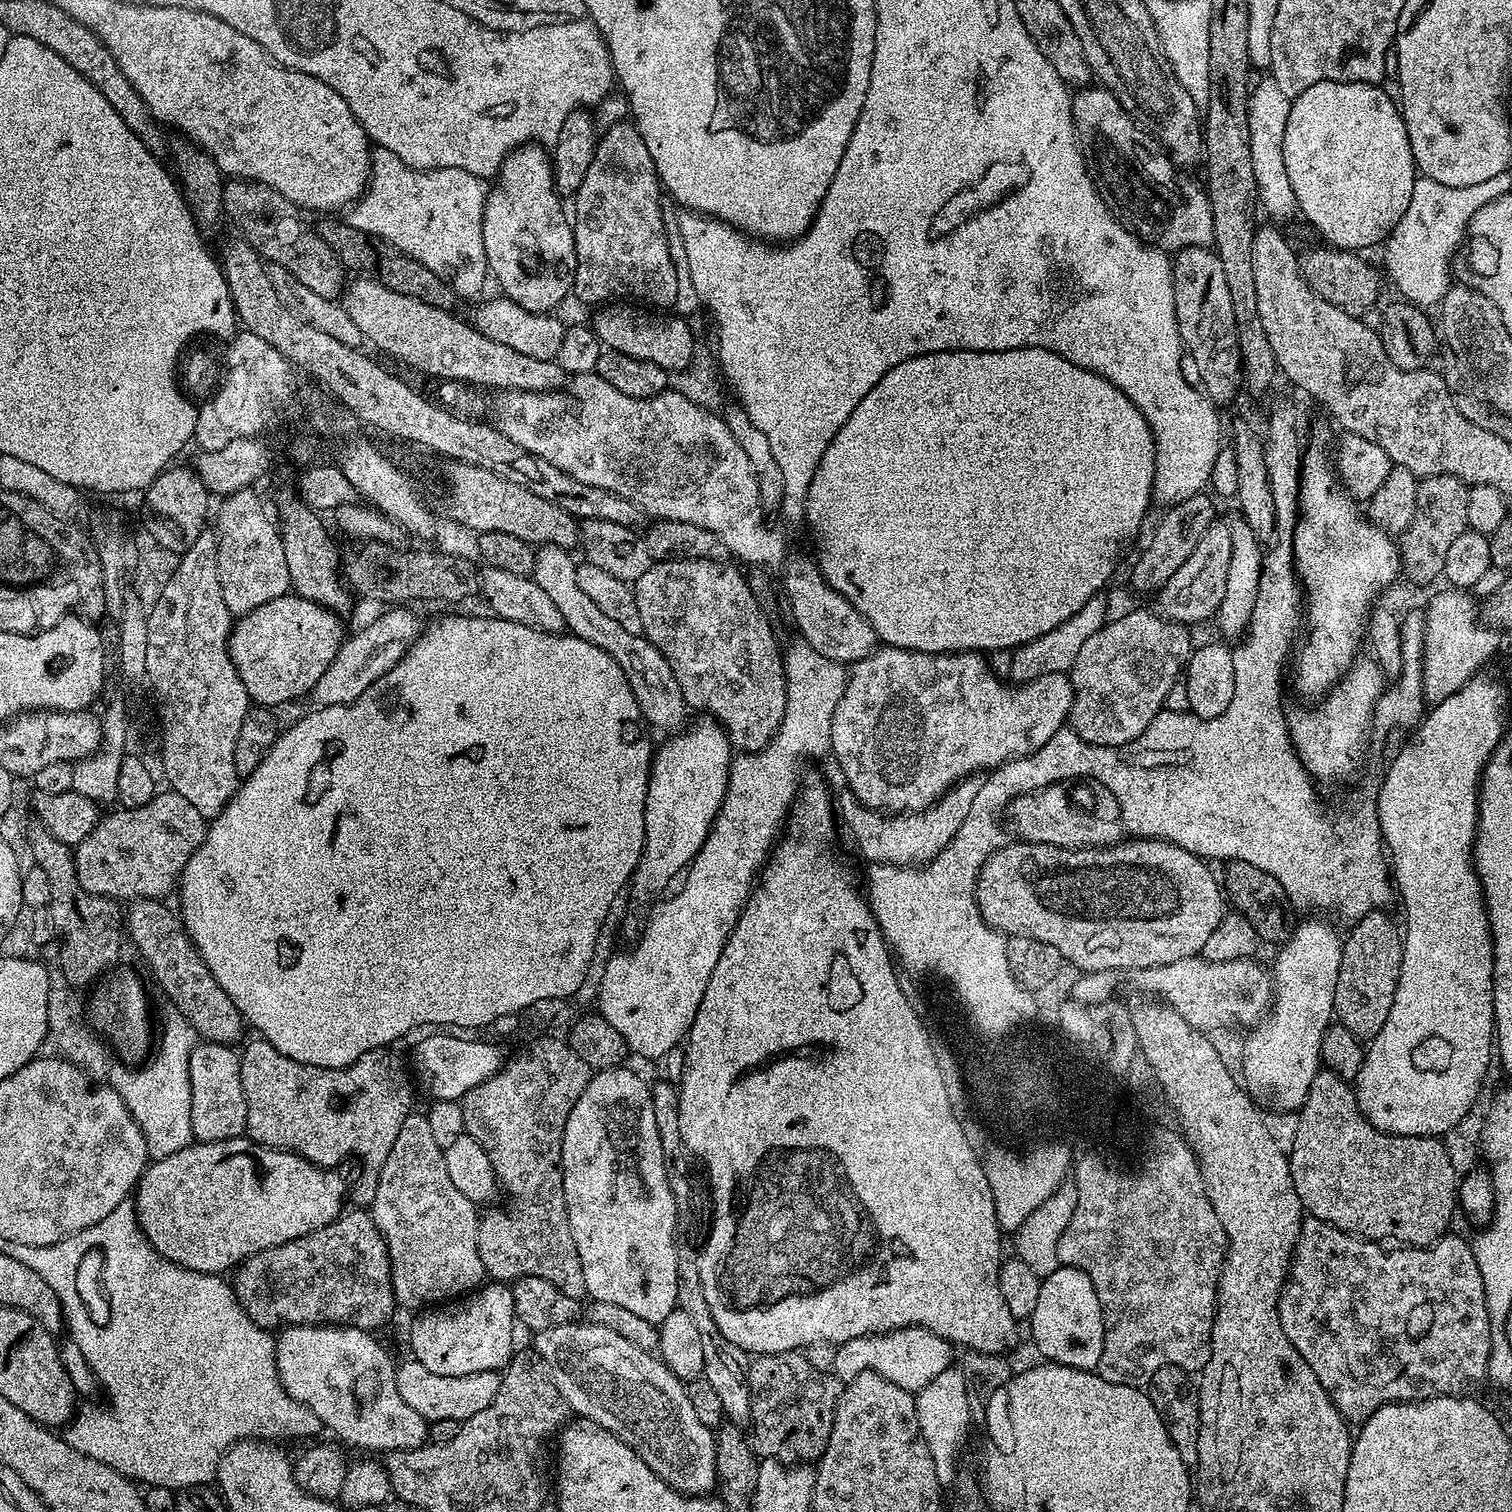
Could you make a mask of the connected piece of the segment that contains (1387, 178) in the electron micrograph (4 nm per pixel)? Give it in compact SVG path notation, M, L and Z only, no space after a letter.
M1323 80L1310 90L1302 90L1292 100L1290 106L1290 118L1286 118L1286 138L1282 138L1282 158L1286 166L1286 174L1290 174L1290 186L1294 186L1294 198L1299 215L1304 215L1314 227L1320 231L1320 236L1325 245L1337 250L1364 250L1360 248L1372 248L1383 245L1388 235L1398 226L1402 214L1410 206L1412 191L1418 179L1418 169L1414 162L1414 154L1410 150L1410 138L1406 134L1404 119L1400 113L1397 101L1392 100L1383 92L1383 87L1374 84L1339 84Z

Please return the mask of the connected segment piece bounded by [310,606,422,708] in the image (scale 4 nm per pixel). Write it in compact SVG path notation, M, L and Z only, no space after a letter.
M411 607L389 608L392 608L389 612L382 613L377 620L370 621L365 628L358 629L353 636L351 633L345 639L338 654L334 654L334 662L330 662L326 674L322 674L318 682L314 682L310 693L313 705L325 708L354 702L354 698L366 694L366 690L370 690L370 686L374 686L374 682L378 682L378 678L386 674L386 670L393 668L412 649L413 642L420 637L422 623L408 609Z

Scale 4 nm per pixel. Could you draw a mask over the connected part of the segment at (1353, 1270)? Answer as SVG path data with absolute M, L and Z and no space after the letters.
M1305 1215L1300 1221L1300 1234L1296 1237L1296 1249L1292 1251L1292 1263L1288 1269L1288 1278L1284 1282L1284 1289L1280 1291L1278 1302L1278 1318L1282 1322L1282 1330L1286 1338L1302 1354L1306 1366L1314 1370L1318 1382L1328 1392L1349 1425L1359 1426L1370 1419L1383 1404L1409 1404L1412 1400L1429 1400L1432 1396L1458 1396L1467 1393L1480 1379L1488 1375L1487 1363L1491 1358L1492 1319L1486 1306L1486 1286L1482 1282L1482 1270L1478 1270L1478 1262L1472 1253L1472 1245L1462 1235L1458 1240L1446 1240L1440 1237L1435 1244L1426 1248L1411 1246L1392 1246L1387 1252L1385 1245L1373 1242L1368 1238L1344 1232L1327 1224L1317 1216Z

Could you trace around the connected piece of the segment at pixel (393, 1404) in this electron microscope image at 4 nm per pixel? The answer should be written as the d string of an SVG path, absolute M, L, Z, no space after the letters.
M293 1324L285 1327L275 1337L276 1369L280 1375L280 1385L287 1390L290 1398L314 1410L327 1431L329 1428L334 1435L360 1448L369 1448L372 1451L369 1453L387 1454L405 1448L423 1448L428 1440L429 1421L424 1420L418 1410L406 1406L402 1394L398 1394L397 1361L392 1361L391 1354L376 1338L371 1332L334 1324Z

